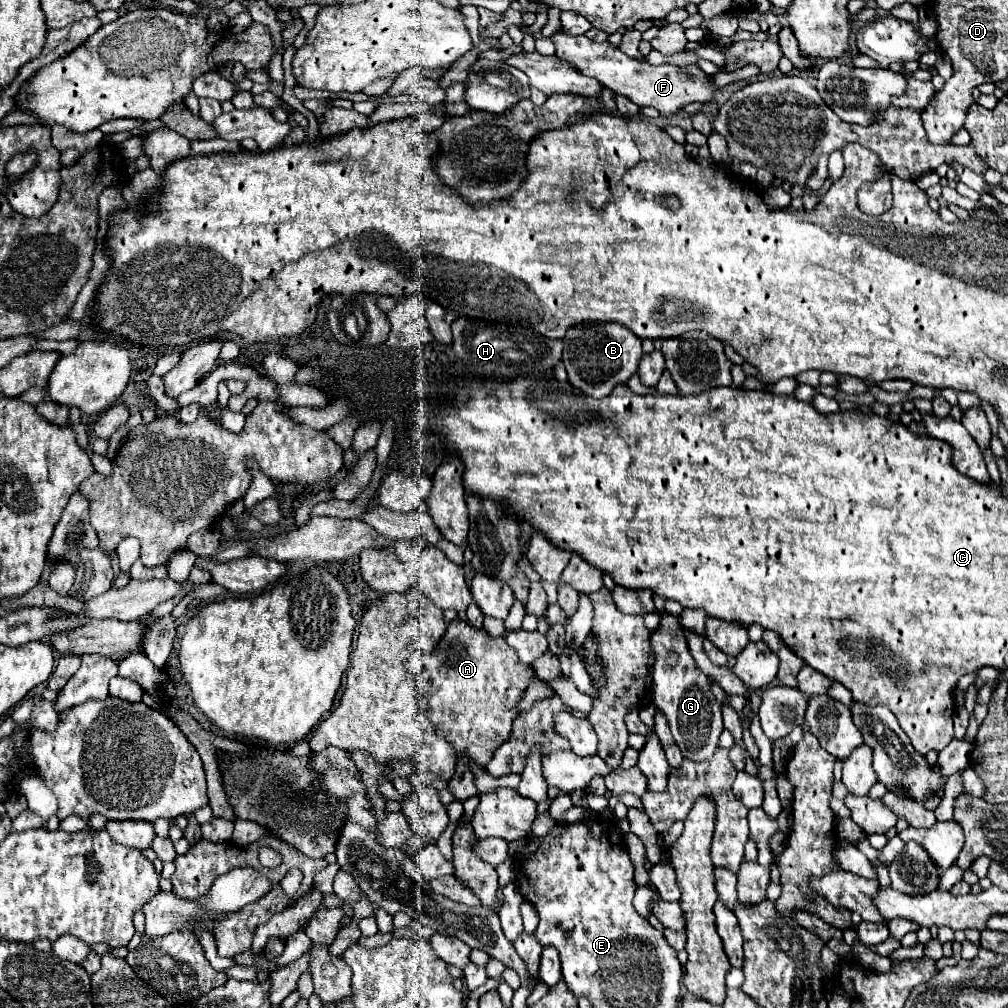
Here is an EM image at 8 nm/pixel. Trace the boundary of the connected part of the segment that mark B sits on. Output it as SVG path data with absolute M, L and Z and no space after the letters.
M590 322L578 326L582 326L582 330L576 332L576 326L572 326L564 336L562 362L568 372L568 382L594 398L604 398L612 392L616 384L628 382L628 378L638 372L638 364L644 354L642 342L634 332L630 332L622 324Z

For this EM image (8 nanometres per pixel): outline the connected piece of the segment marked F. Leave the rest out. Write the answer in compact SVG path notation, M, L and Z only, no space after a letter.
M556 30L550 40L554 42L556 56L560 60L570 62L582 74L596 78L598 82L602 82L612 92L630 98L640 108L652 106L664 116L674 114L676 110L684 108L690 102L702 102L702 104L710 102L714 98L714 94L718 92L718 86L712 82L712 76L704 74L694 64L690 64L690 66L672 66L672 64L650 66L646 62L632 60L632 58L624 56L610 42L598 44L586 36L570 36L568 32L562 32L562 30Z

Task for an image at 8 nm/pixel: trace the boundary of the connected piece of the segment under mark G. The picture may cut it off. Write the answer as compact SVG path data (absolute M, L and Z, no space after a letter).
M662 614L660 626L650 636L650 644L654 650L652 664L652 700L656 708L666 714L672 736L678 742L684 758L688 760L708 760L718 748L718 736L724 730L720 704L710 692L710 684L704 672L698 670L694 658L688 652L688 642L680 620L670 614Z

